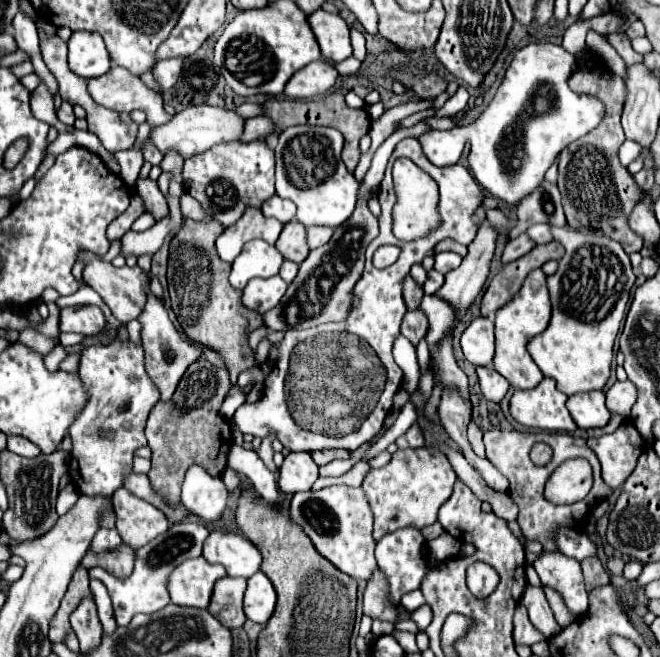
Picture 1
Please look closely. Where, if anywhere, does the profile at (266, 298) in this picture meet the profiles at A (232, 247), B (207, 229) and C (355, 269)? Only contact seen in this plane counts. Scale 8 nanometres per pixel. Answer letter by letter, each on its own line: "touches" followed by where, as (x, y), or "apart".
A: apart
B: touches (247, 306)
C: touches (278, 301)

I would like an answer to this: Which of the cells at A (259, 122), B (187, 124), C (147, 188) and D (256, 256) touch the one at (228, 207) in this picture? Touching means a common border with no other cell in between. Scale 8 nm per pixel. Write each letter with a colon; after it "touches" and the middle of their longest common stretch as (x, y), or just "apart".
A: touches (251, 140)
B: touches (210, 147)
C: apart
D: apart

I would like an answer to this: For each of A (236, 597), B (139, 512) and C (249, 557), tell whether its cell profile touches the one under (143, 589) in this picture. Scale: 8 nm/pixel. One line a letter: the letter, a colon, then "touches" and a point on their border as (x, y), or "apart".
A: apart
B: touches (153, 538)
C: touches (203, 543)

